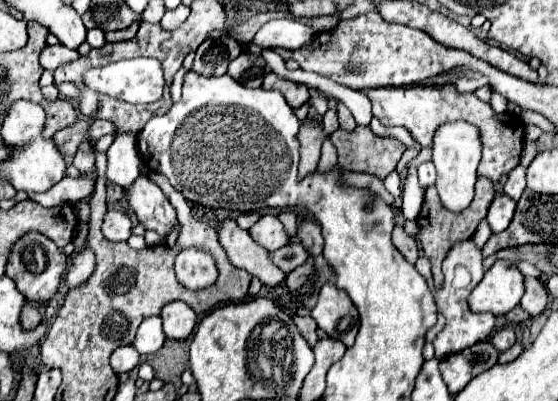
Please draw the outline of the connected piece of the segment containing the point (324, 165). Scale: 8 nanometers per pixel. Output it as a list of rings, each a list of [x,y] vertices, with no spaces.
[[[325,137],[323,141],[323,149],[321,149],[321,159],[319,159],[319,165],[317,165],[317,171],[319,173],[327,173],[327,171],[333,171],[337,167],[338,156],[336,148],[333,147],[331,139]]]

